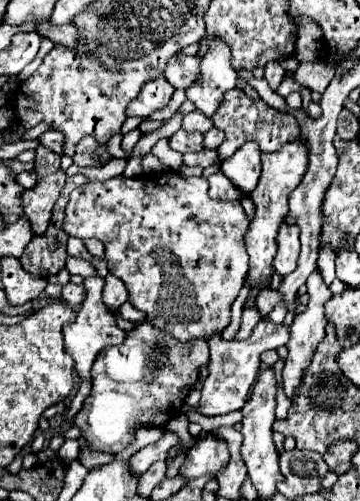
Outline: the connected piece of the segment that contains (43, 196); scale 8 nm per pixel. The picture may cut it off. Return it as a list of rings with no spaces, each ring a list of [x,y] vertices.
[[[48,147],[36,149],[34,169],[38,173],[38,183],[32,189],[24,191],[22,207],[24,215],[30,219],[34,235],[42,235],[48,227],[58,193],[66,181],[66,173],[60,169],[60,155],[56,155]]]

